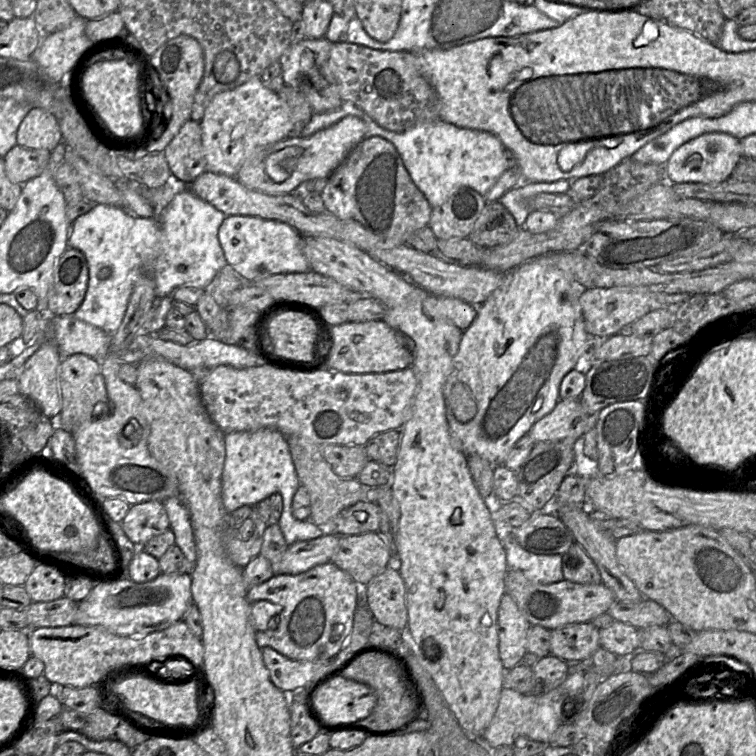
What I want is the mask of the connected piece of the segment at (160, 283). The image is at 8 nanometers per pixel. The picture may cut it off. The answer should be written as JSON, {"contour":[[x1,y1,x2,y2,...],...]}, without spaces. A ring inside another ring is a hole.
{"contour":[[178,185,179,191,167,208,156,218,132,217,122,207,96,204,88,213,79,216,71,225,68,248,81,251,87,260,89,280,85,298,74,316,114,334,125,315,136,282,141,276,149,276,155,282,156,300,142,326,142,334,156,334,166,326,166,316,172,308,172,293,183,286,206,288,215,275,227,265,218,239,218,230,227,217,208,202,202,200,187,185]]}

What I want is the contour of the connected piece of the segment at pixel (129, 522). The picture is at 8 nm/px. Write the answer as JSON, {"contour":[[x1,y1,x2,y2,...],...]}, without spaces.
{"contour":[[161,501,130,505,121,525,126,536,139,546,144,546,151,538,170,528,168,515]]}

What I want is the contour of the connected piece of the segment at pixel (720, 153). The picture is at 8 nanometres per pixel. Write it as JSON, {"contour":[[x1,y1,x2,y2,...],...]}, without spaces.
{"contour":[[705,133,678,147,665,168,666,181,677,183,719,184,728,180,742,157,741,141,727,133]]}

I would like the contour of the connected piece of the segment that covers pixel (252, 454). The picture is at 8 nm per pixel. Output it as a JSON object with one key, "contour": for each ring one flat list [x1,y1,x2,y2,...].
{"contour":[[274,428,225,434,225,462,222,472,222,500,228,513,242,506,256,506,274,493,280,493,283,510,278,522,290,546,298,541,318,538,323,530,310,520,298,520,292,513,292,500,300,482,292,461,286,437]]}

